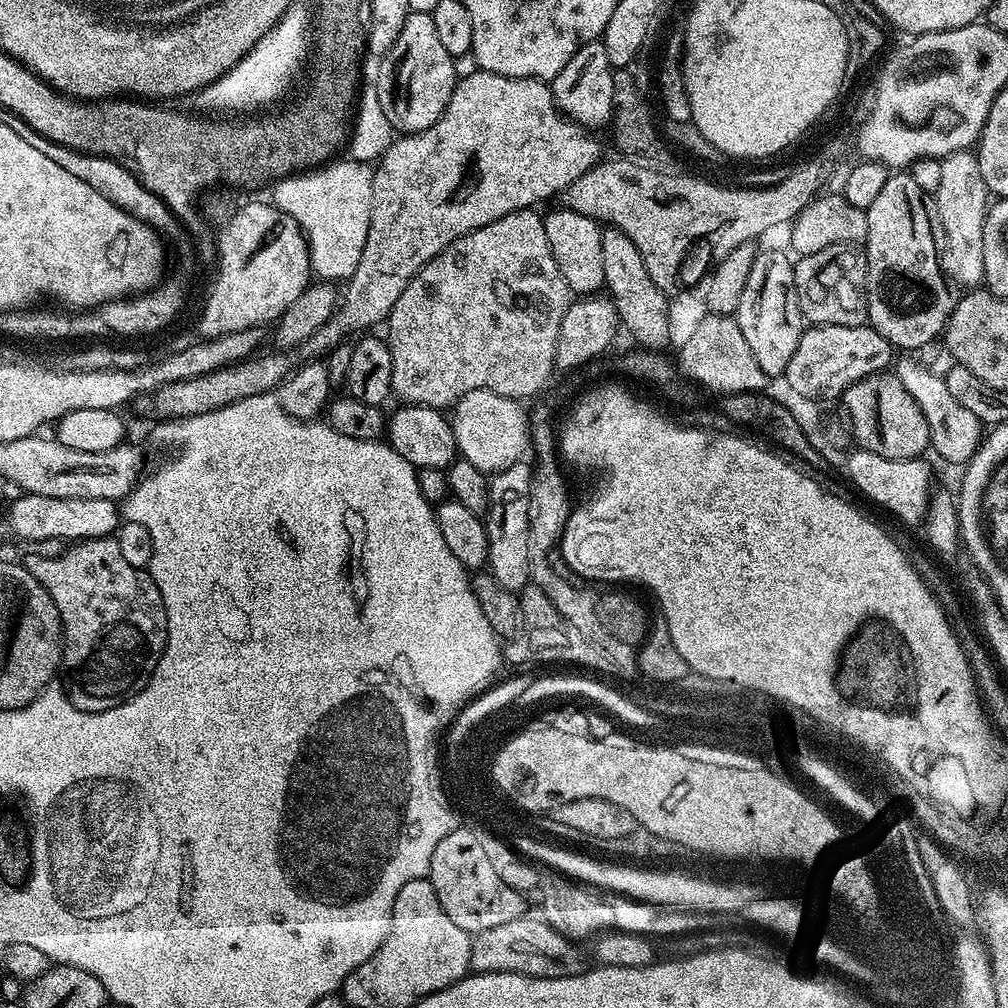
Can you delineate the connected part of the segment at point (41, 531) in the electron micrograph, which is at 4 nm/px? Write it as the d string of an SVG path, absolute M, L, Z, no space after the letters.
M27 494L17 495L17 500L8 508L4 516L4 528L16 540L68 540L64 542L79 542L82 540L93 540L99 536L112 536L115 528L122 524L122 512L115 500L103 500L102 498L50 498L49 496L29 496Z

